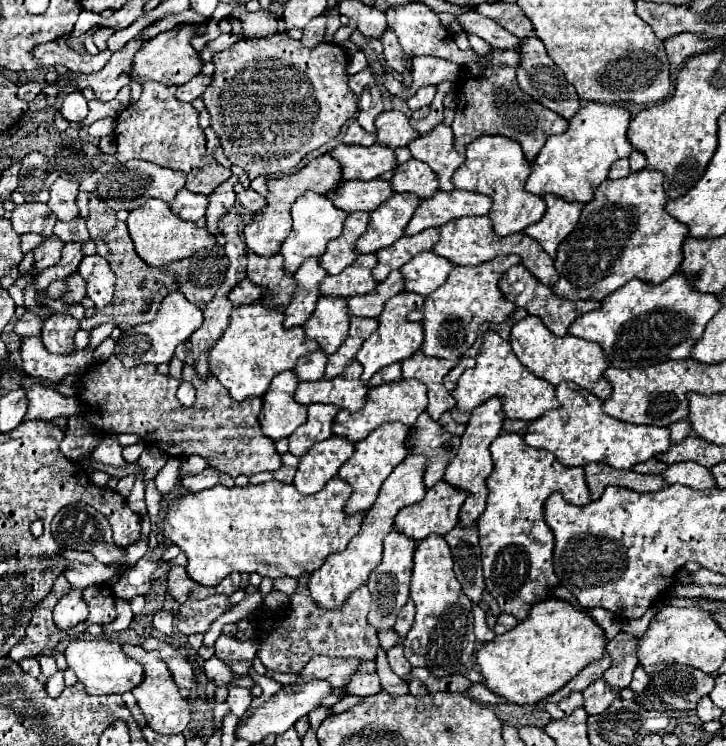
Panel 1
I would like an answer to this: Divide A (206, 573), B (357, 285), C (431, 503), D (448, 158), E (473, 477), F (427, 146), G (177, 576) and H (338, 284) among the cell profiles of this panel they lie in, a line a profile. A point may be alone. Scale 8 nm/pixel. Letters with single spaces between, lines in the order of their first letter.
A
B H
C
D F
E
G

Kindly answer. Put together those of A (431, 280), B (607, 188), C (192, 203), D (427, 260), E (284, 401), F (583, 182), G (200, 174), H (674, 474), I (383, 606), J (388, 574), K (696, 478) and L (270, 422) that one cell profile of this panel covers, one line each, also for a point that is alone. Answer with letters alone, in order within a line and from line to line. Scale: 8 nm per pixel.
A D
B
C
E L
F
G
H K
I J

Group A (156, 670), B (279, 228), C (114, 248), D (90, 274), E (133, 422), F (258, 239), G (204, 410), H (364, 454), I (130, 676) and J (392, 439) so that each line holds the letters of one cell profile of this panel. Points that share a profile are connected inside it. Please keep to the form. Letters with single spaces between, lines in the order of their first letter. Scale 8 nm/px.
A
B F
C
D
E G
H J
I

